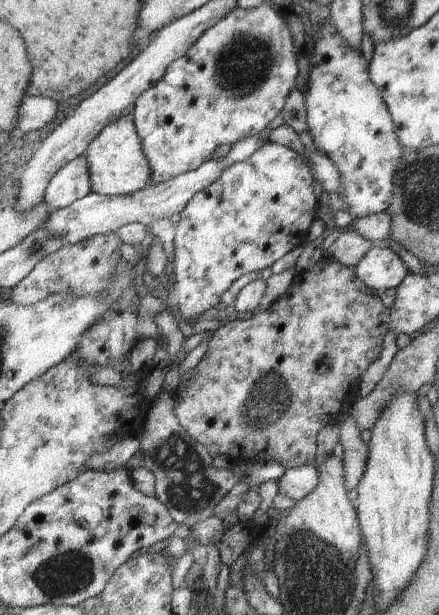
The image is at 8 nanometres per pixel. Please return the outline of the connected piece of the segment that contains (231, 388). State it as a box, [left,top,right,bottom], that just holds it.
[176,255,389,470]

